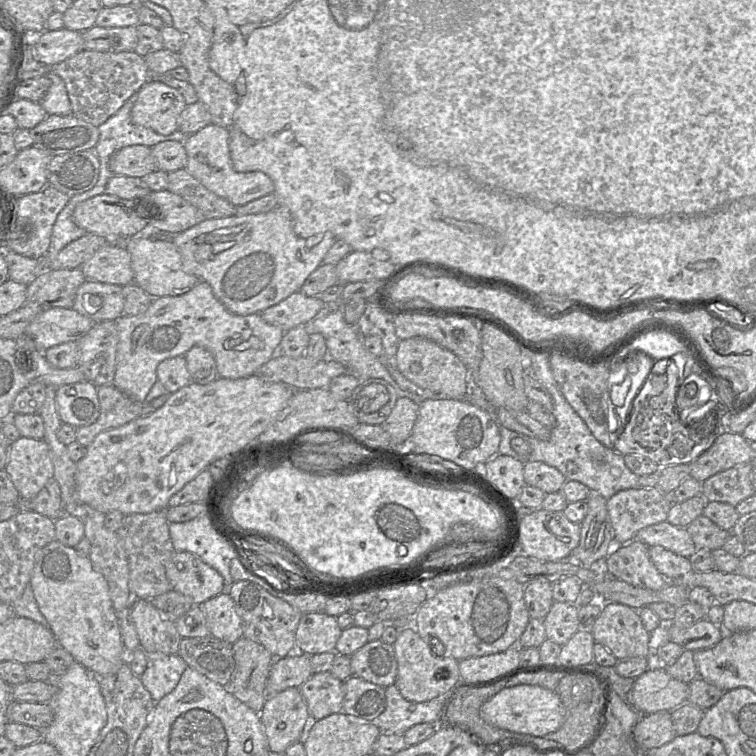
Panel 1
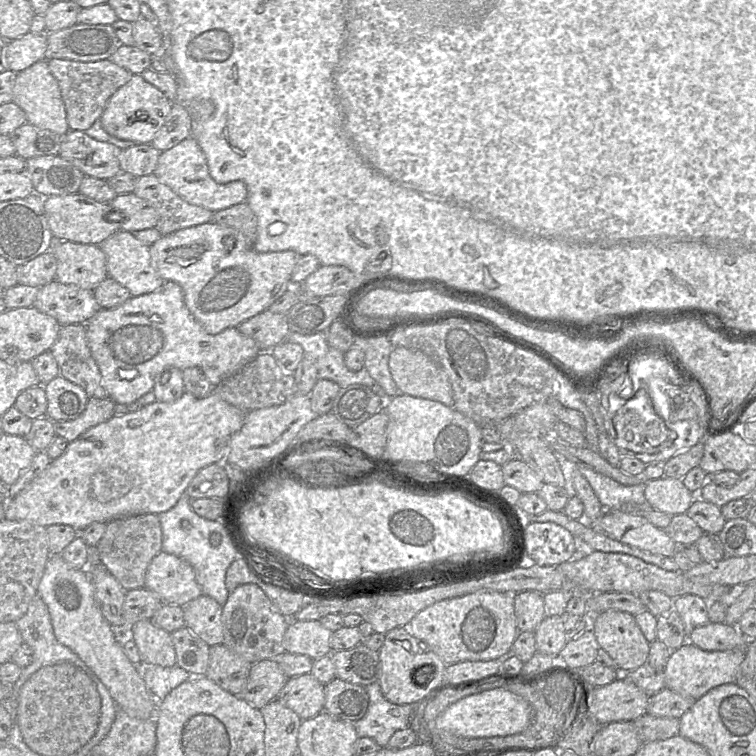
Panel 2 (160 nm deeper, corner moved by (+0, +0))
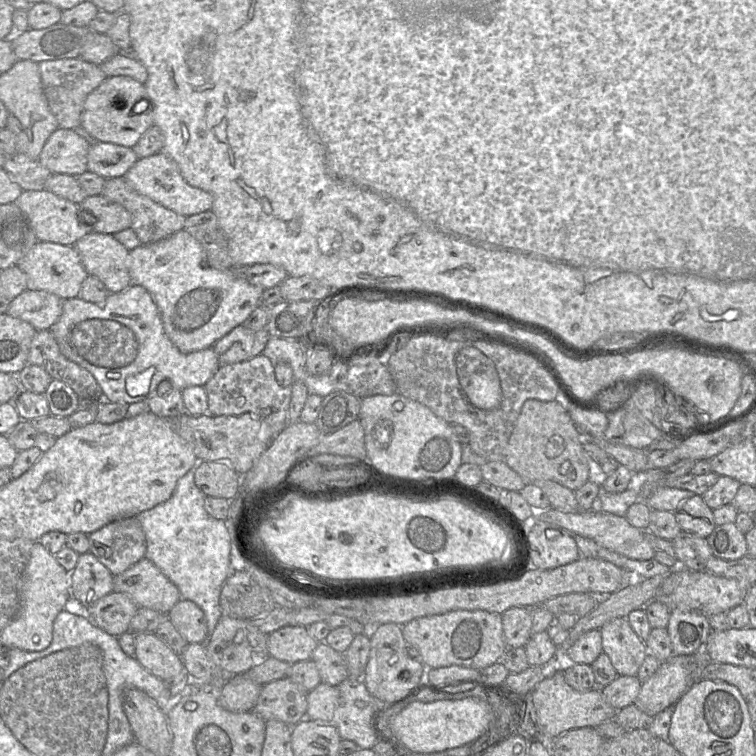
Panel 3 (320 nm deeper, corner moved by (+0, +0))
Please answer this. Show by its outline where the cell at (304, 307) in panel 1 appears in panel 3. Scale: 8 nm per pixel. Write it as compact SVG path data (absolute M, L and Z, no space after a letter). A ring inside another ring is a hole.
M242 325L235 327L212 348L221 366L246 361L262 354L270 335L266 329L253 331Z

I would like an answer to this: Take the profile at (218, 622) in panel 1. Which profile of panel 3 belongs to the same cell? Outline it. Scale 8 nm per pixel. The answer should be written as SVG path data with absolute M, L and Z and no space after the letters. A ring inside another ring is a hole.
M180 599L167 613L167 618L188 644L201 644L206 639L207 621L202 609L194 602Z

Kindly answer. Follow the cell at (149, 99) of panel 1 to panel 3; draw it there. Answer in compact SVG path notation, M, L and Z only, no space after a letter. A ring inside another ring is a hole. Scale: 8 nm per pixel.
M128 76L107 77L86 98L81 126L98 142L133 147L154 125L154 109L146 87Z

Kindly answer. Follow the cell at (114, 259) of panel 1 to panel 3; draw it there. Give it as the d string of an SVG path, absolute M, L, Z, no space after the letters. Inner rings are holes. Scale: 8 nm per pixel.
M38 241L17 263L27 276L28 290L44 290L62 299L79 296L84 279L88 276L80 255L74 246Z

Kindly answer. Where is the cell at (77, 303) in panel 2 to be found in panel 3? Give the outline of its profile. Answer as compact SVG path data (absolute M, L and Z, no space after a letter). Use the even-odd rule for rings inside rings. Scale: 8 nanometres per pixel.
M27 289L11 300L6 313L30 323L36 330L50 329L62 314L64 300L44 290Z

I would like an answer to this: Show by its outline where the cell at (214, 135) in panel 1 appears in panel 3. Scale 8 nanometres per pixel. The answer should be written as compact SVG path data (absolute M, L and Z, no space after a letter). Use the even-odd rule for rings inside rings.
M164 152L138 159L124 178L136 192L182 216L190 217L212 209L213 196L189 185L183 178L177 163Z

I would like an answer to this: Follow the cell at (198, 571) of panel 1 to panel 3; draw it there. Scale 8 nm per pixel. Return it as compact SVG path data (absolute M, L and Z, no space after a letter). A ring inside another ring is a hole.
M145 557L114 576L113 592L126 594L139 608L163 614L181 599L178 588Z

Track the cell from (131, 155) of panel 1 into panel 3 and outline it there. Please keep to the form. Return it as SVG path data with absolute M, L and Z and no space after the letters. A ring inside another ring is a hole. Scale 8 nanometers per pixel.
M58 128L47 139L38 160L52 173L79 175L88 171L90 145L73 129Z

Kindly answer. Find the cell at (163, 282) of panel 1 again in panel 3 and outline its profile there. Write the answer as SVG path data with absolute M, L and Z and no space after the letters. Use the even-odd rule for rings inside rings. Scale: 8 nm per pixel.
M91 232L73 245L88 275L96 276L111 293L118 293L132 284L129 253L111 234Z

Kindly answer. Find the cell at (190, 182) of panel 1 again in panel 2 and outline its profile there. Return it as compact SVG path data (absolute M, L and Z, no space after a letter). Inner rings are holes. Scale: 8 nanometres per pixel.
M153 173L138 177L132 193L156 207L159 220L155 229L162 236L208 223L213 218L214 212L186 202Z

